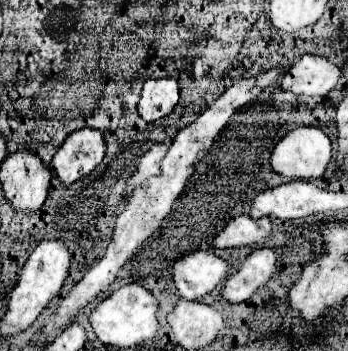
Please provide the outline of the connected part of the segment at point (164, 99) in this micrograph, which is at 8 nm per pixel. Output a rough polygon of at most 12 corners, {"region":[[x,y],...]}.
{"region":[[149,78],[137,112],[145,122],[167,116],[179,102],[175,78]]}

